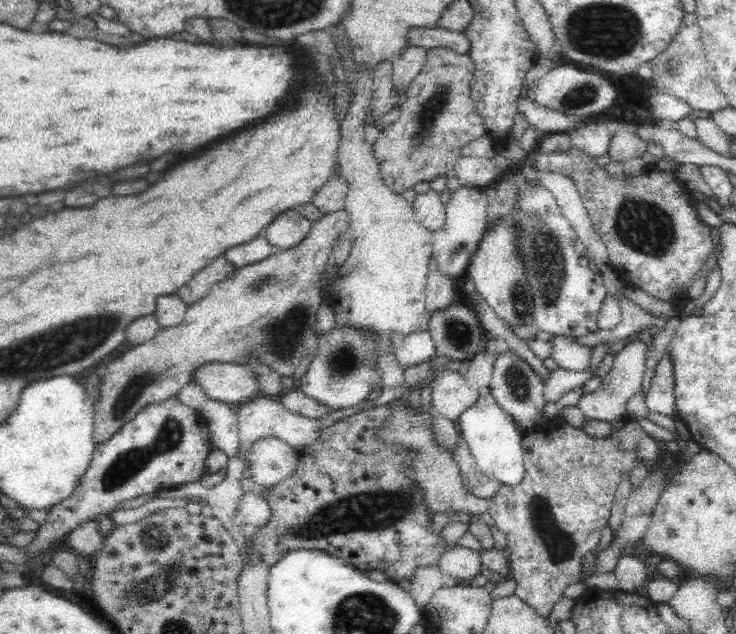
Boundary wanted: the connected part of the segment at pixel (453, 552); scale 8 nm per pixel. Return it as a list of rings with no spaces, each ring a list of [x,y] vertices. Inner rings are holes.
[[[454,545],[442,554],[439,569],[450,577],[472,580],[481,574],[481,551]]]

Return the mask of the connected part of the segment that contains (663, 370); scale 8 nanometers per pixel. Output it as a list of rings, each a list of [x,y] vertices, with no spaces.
[[[666,352],[657,364],[652,378],[652,387],[645,394],[645,403],[651,412],[658,412],[664,416],[676,419],[675,407],[675,379],[674,361],[672,355]]]

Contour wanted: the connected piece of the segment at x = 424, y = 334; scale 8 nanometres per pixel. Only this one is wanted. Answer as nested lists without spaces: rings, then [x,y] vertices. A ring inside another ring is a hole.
[[[418,331],[409,335],[395,334],[391,338],[396,360],[413,367],[436,357],[436,347],[430,331]]]

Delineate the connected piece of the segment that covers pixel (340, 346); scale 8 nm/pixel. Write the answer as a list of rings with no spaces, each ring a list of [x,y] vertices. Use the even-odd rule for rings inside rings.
[[[334,328],[331,334],[317,335],[318,355],[300,380],[300,391],[320,404],[338,410],[350,408],[366,399],[381,376],[374,369],[372,358],[376,352],[376,339],[368,331],[355,328]]]

